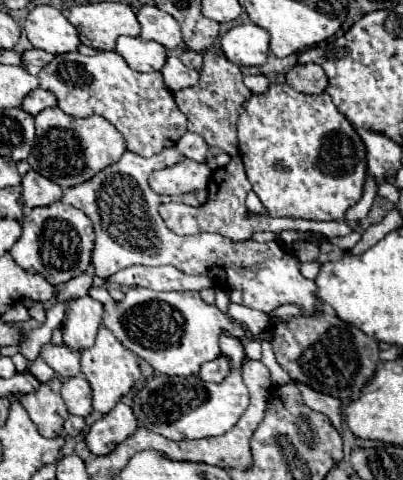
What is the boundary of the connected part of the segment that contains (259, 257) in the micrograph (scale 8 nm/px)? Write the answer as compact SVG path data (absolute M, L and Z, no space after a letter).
M167 147L161 153L157 153L155 157L151 157L151 159L137 157L135 153L125 151L117 163L101 169L89 181L73 185L73 187L67 187L63 191L61 201L65 205L73 205L73 207L81 209L93 223L95 249L93 249L91 263L95 267L95 275L99 279L109 279L113 273L117 273L117 271L121 271L125 267L131 267L131 265L151 265L151 267L173 265L179 271L183 271L185 275L207 275L207 277L213 277L221 289L227 289L227 291L239 289L243 293L243 305L249 307L249 309L271 313L279 305L291 303L291 305L299 305L301 307L301 315L317 315L319 313L317 311L317 285L315 285L315 281L309 281L309 279L305 279L301 275L301 271L299 271L301 261L279 239L267 241L267 243L257 243L257 241L251 241L251 239L247 239L247 241L231 241L231 239L227 239L223 235L213 235L213 233L197 233L197 235L189 235L189 237L179 237L179 235L175 235L173 231L167 229L167 225L163 223L161 215L157 213L159 203L179 201L179 203L187 203L187 205L199 205L199 201L197 201L195 193L185 193L185 195L177 195L177 197L157 195L149 187L147 177L155 169L177 165L181 159L183 159L183 155L175 147Z

